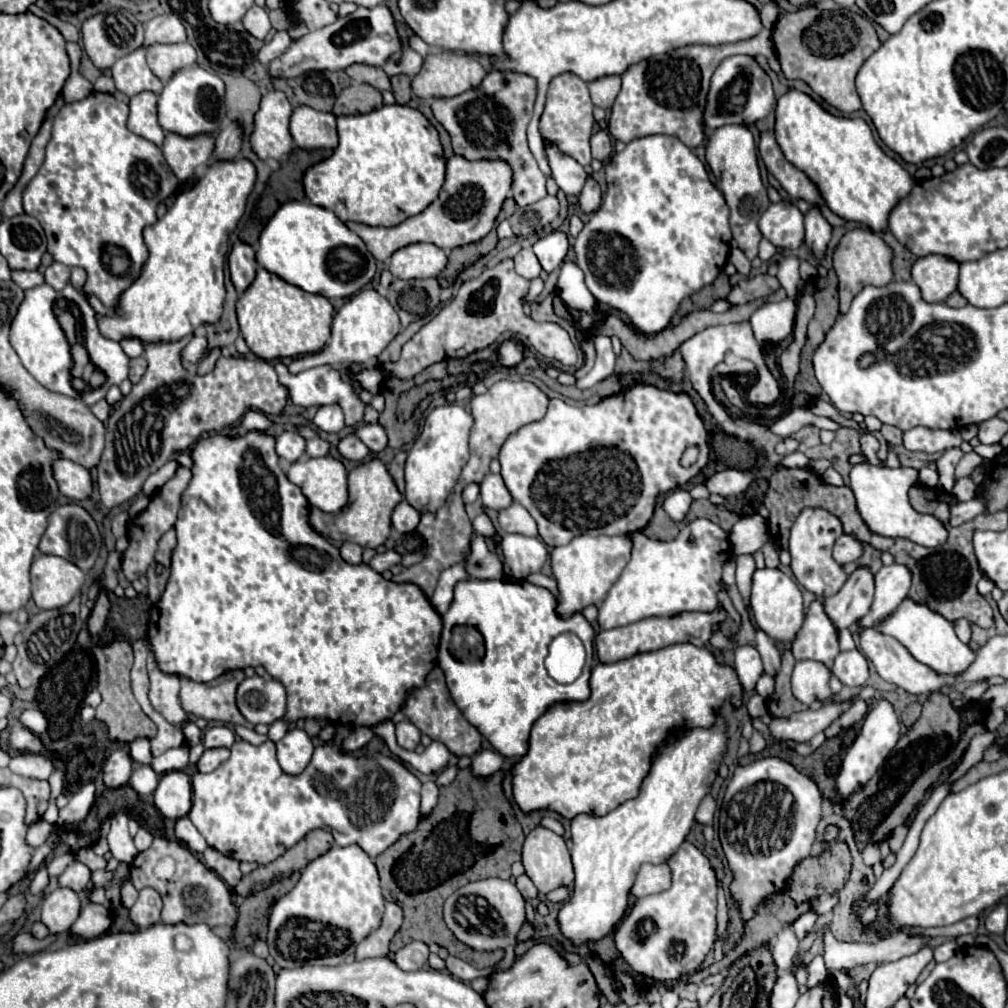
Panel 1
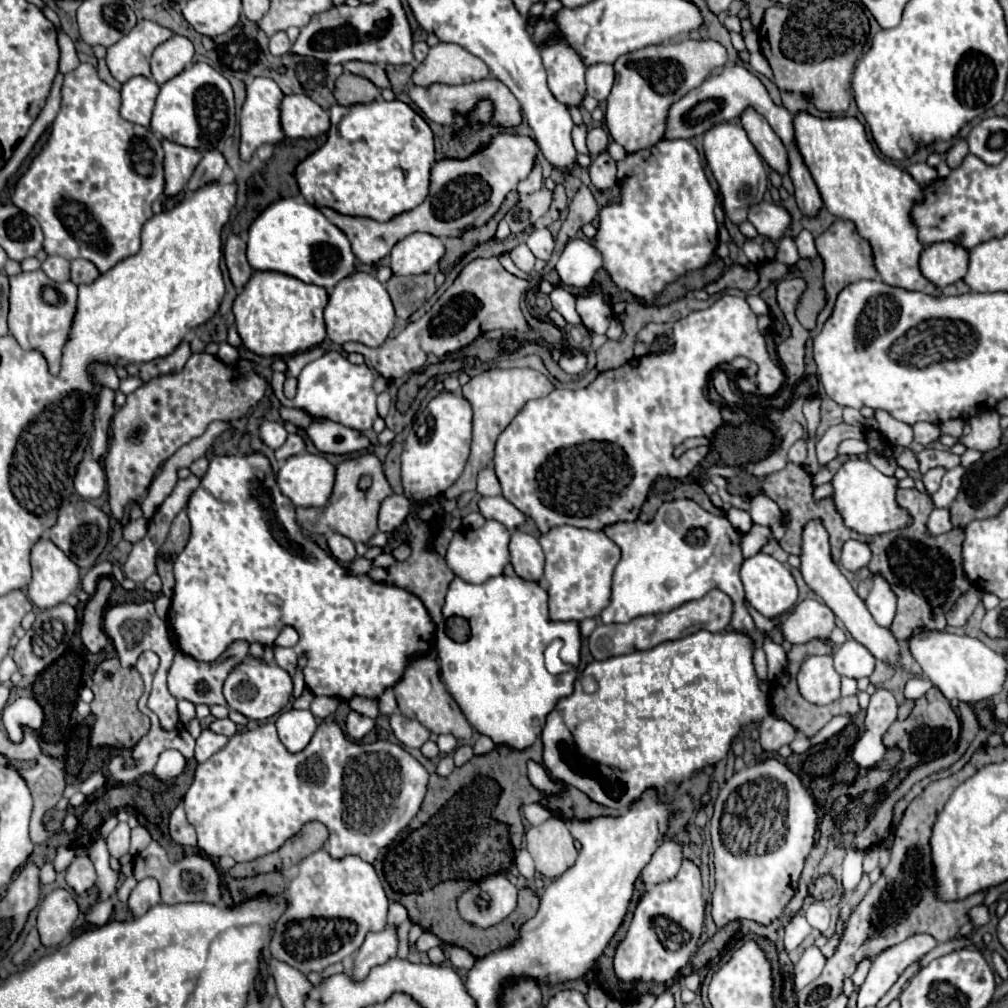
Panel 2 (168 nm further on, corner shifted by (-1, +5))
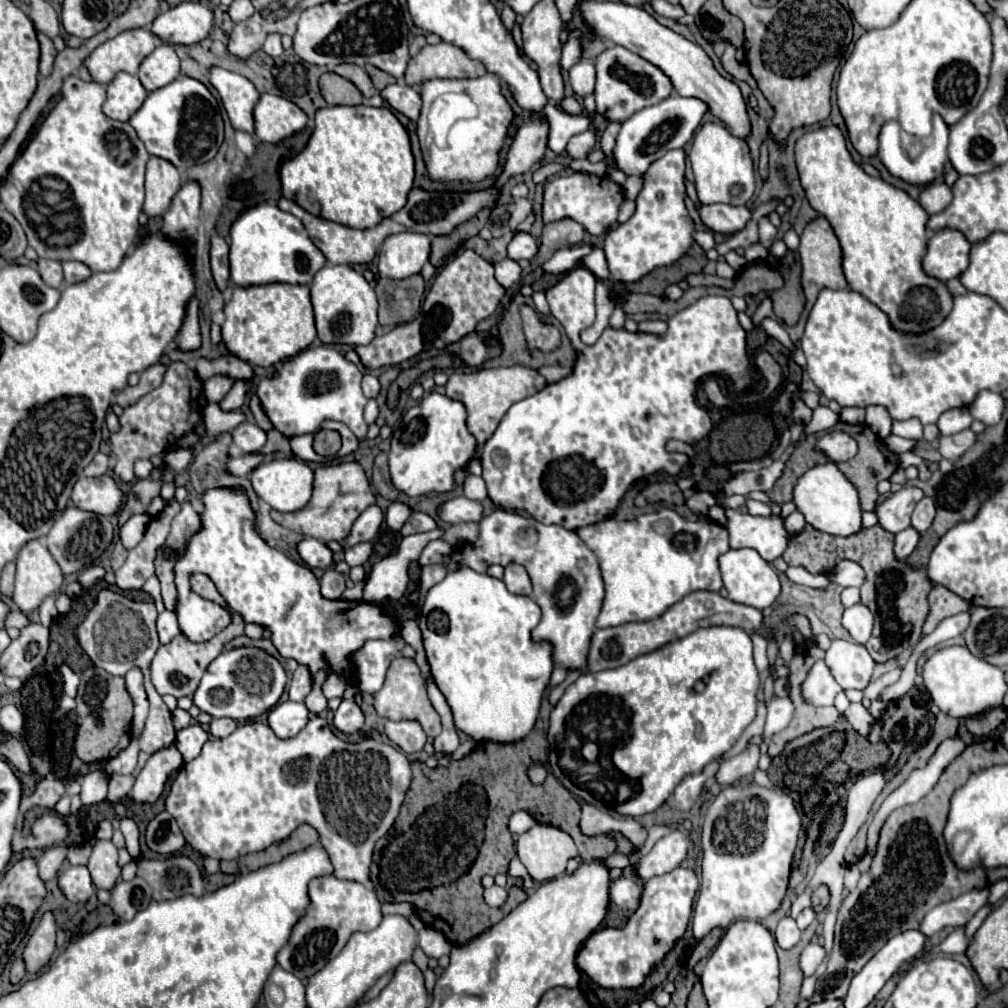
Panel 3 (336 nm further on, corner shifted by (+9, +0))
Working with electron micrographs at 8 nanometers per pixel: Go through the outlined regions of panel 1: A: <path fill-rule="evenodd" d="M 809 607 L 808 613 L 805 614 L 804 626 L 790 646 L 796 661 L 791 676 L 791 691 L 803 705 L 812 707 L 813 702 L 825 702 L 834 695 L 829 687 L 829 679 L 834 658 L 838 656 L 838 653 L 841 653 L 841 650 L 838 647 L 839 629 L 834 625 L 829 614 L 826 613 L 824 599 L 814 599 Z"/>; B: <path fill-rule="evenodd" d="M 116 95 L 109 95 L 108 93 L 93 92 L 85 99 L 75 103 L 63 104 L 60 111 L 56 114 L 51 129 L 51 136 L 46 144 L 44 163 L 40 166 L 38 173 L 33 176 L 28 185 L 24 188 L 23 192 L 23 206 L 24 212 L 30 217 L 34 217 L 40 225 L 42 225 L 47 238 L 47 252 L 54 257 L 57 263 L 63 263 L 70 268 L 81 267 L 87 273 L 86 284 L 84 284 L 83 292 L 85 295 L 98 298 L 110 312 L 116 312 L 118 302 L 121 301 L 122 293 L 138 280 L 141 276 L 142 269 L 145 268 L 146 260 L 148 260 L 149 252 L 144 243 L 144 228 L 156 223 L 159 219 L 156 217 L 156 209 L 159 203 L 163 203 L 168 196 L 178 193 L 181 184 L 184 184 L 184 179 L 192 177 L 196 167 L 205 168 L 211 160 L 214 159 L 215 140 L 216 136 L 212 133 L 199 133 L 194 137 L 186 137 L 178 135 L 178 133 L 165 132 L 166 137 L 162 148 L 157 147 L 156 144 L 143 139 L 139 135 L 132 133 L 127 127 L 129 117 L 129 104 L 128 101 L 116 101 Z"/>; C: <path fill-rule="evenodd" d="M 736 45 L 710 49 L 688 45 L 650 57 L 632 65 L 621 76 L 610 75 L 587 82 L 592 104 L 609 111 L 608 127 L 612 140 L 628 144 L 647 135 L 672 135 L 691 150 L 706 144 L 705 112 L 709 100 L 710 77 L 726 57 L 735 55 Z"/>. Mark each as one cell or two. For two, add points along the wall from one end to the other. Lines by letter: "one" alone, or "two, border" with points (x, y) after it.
A: two, border (796, 662), (807, 659), (817, 660), (830, 670)
B: two, border (161, 148), (160, 150), (167, 165), (180, 184)
C: two, border (621, 76), (620, 90), (609, 111)

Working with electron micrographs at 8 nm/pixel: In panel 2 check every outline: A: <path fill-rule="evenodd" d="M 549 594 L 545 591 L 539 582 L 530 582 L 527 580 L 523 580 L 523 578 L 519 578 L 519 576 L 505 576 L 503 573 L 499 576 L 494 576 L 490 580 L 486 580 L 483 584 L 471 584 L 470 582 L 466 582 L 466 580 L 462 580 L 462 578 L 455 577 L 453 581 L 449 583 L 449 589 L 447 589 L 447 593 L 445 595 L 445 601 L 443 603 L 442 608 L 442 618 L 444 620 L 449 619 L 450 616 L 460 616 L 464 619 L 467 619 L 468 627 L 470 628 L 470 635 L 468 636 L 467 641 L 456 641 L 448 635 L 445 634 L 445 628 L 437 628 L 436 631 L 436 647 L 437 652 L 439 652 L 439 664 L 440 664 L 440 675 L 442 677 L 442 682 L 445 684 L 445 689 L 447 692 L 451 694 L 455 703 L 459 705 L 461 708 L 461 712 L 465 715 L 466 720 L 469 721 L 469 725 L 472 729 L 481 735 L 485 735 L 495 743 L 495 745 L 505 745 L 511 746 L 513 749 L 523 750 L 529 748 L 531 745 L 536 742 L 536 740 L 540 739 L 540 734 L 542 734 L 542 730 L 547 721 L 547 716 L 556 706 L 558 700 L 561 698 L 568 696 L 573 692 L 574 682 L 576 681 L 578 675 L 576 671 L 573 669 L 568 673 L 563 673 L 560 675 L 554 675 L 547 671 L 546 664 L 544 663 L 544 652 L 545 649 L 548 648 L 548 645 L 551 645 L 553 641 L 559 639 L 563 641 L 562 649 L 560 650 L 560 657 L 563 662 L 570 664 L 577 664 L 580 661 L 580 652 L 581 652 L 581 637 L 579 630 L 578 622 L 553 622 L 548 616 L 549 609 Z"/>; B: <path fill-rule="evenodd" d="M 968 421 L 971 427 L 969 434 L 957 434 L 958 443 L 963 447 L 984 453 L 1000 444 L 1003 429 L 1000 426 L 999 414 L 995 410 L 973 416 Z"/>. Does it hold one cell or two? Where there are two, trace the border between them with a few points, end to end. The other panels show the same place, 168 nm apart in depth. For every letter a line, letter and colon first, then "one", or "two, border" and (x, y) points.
A: one
B: one

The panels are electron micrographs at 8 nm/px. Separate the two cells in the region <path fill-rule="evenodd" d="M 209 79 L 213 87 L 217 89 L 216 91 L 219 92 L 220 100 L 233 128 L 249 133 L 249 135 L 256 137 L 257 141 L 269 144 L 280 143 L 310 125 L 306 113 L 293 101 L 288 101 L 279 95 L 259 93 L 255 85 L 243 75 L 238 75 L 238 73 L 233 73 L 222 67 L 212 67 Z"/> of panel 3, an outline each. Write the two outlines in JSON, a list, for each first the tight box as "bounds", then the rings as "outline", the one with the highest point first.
[{"bounds":[209,67,262,137],"outline":[[[212,67],[209,79],[219,92],[220,100],[233,128],[255,137],[253,111],[262,93],[259,93],[255,85],[243,75],[222,67]]]},{"bounds":[253,93,310,144],"outline":[[[269,93],[261,94],[253,117],[257,141],[269,144],[280,143],[310,125],[306,113],[293,101]]]}]

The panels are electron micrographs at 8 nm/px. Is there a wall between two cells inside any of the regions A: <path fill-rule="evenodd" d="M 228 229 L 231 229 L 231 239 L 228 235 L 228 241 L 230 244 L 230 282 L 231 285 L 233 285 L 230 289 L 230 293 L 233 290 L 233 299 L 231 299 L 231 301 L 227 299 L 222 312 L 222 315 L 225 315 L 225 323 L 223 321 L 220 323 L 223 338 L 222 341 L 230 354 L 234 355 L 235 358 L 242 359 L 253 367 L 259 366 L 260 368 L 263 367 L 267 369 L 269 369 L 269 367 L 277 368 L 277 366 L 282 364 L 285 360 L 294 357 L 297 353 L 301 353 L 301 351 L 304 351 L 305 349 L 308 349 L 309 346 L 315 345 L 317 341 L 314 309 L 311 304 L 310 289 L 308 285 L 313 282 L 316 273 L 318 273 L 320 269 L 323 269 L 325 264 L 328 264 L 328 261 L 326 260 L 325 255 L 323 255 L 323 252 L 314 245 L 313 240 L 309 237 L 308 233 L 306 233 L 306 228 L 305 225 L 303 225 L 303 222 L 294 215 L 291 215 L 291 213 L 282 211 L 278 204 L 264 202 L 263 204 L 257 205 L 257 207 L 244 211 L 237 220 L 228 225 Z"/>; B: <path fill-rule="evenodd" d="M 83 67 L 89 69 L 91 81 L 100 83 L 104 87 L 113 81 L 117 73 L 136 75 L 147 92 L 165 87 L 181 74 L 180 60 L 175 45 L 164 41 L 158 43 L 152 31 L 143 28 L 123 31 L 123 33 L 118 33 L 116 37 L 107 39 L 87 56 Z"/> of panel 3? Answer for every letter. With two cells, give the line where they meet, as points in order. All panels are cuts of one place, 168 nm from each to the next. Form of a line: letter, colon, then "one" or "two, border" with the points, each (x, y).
A: two, border (233, 286), (249, 286), (266, 282), (289, 282), (305, 284), (307, 286)
B: two, border (157, 42), (152, 51), (138, 66), (136, 76)

